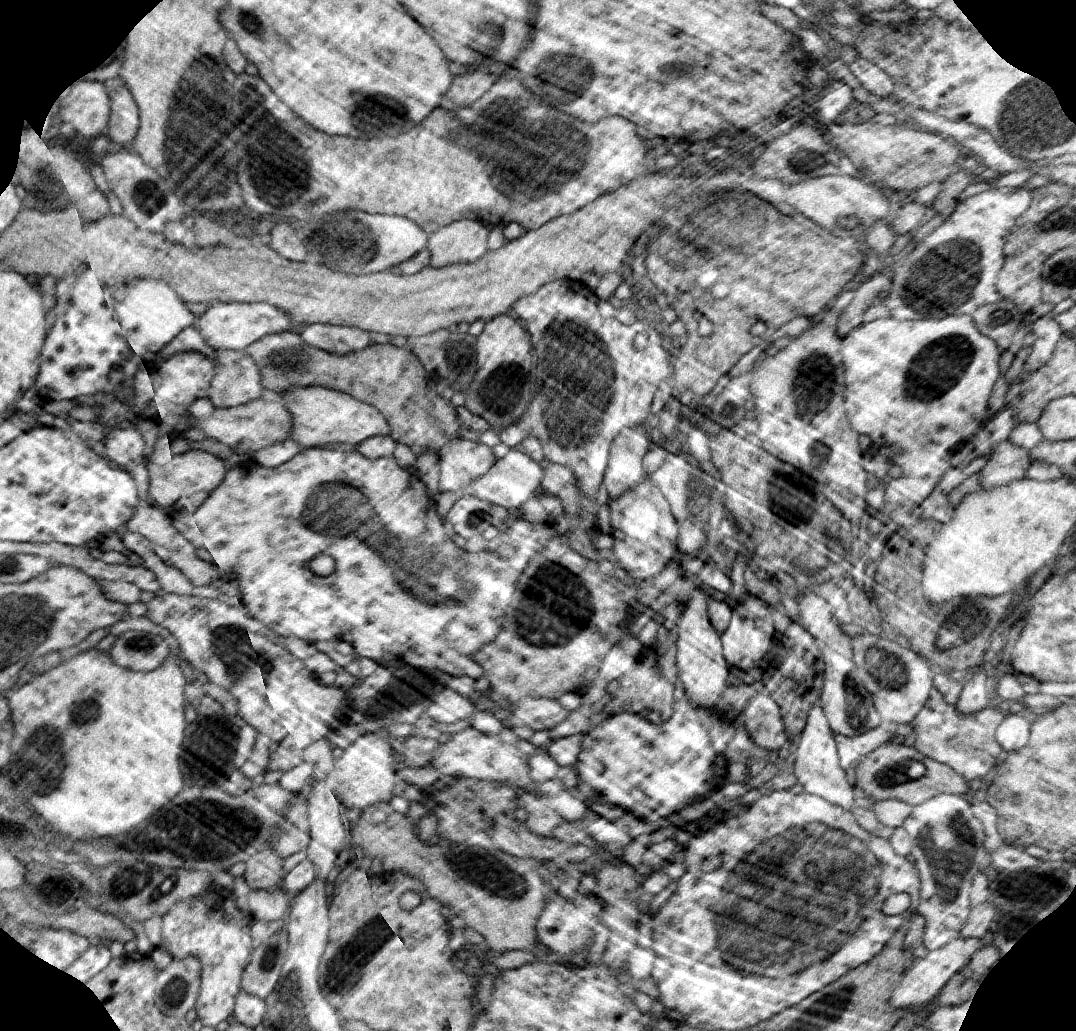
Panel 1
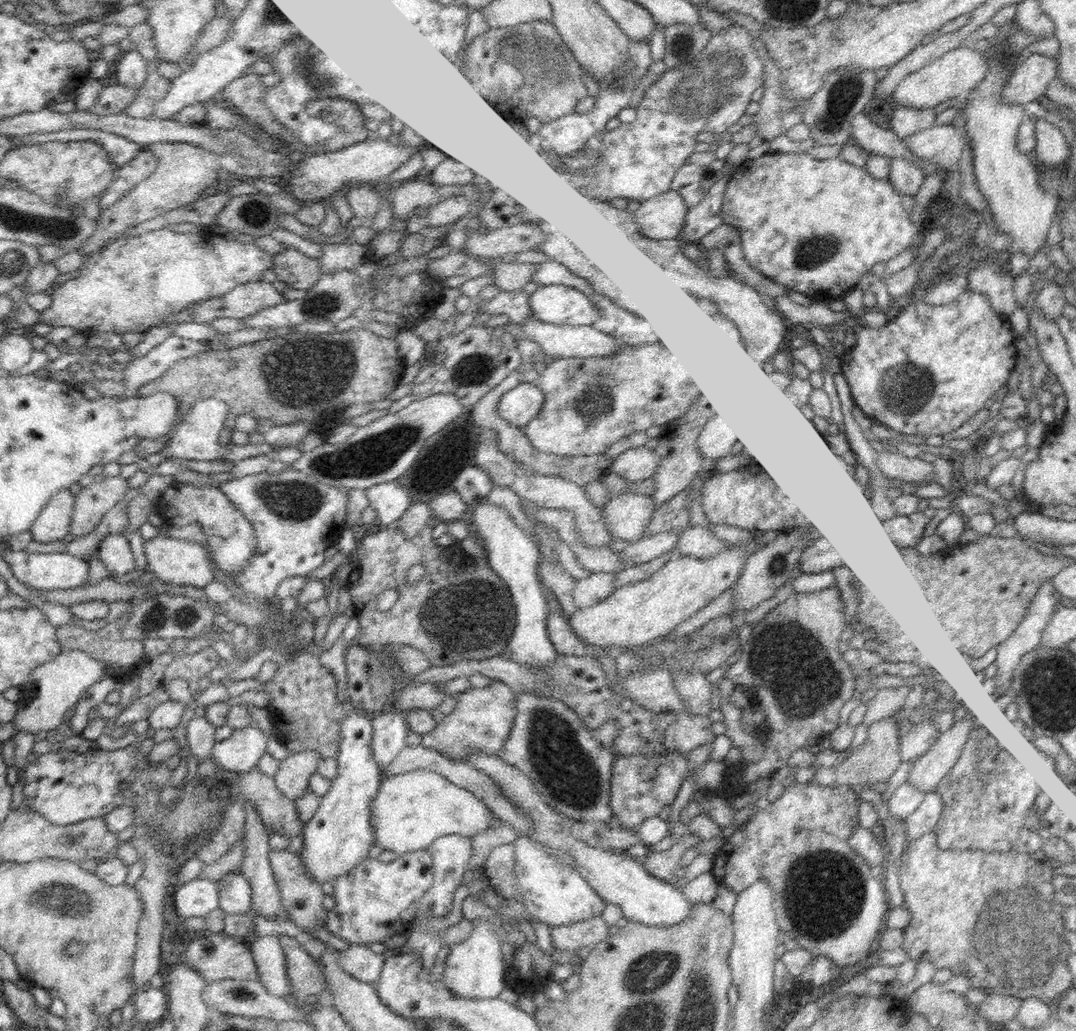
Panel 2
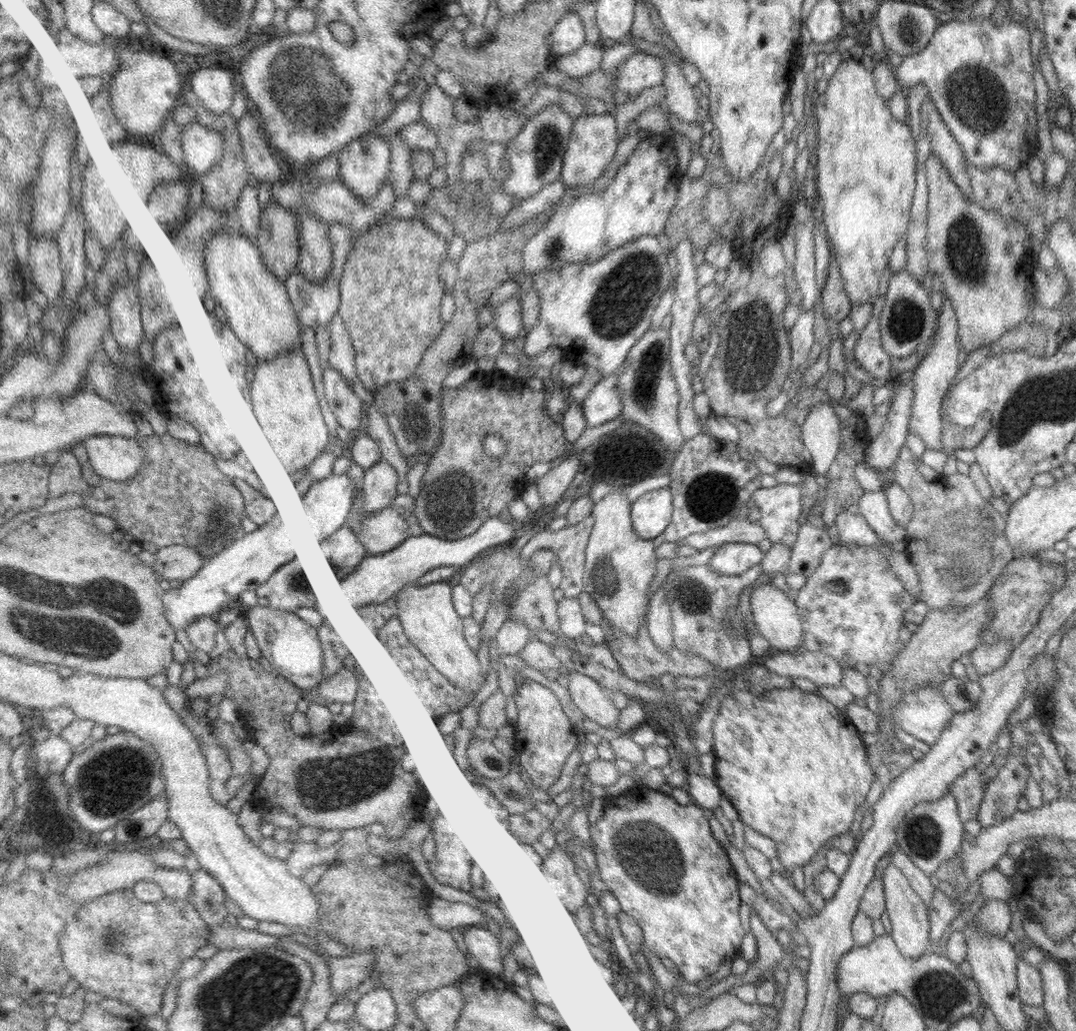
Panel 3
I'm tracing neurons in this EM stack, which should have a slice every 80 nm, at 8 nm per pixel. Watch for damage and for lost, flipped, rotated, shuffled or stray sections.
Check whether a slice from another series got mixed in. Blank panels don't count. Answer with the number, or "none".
1

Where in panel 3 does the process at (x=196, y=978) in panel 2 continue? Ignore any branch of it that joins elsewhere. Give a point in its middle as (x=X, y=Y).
(x=73, y=58)

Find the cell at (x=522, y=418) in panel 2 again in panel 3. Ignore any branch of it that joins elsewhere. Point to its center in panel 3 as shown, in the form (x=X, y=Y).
(x=653, y=510)

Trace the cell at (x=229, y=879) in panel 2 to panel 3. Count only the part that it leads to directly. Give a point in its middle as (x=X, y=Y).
(x=200, y=149)

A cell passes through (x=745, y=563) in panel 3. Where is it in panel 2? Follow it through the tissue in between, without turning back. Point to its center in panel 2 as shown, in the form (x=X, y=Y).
(x=554, y=302)

